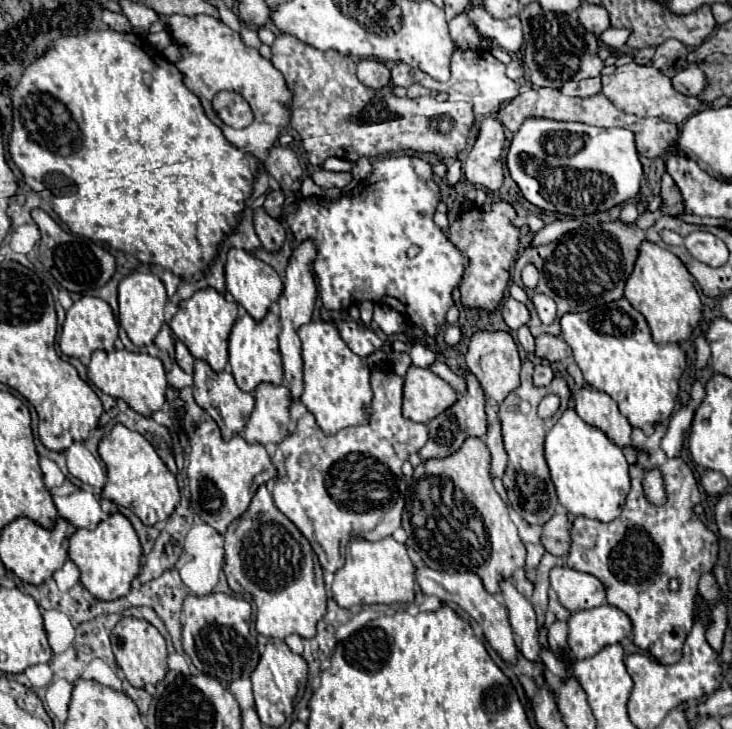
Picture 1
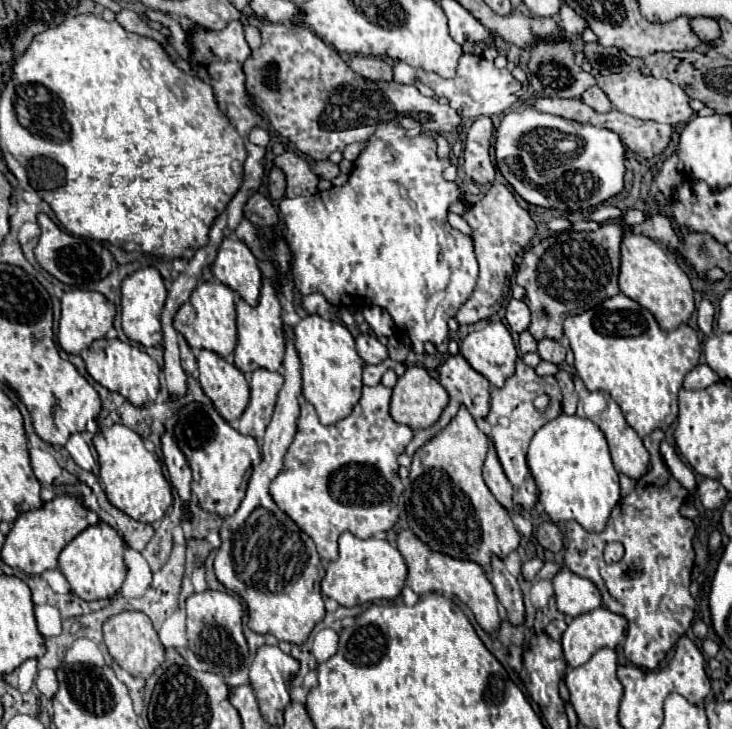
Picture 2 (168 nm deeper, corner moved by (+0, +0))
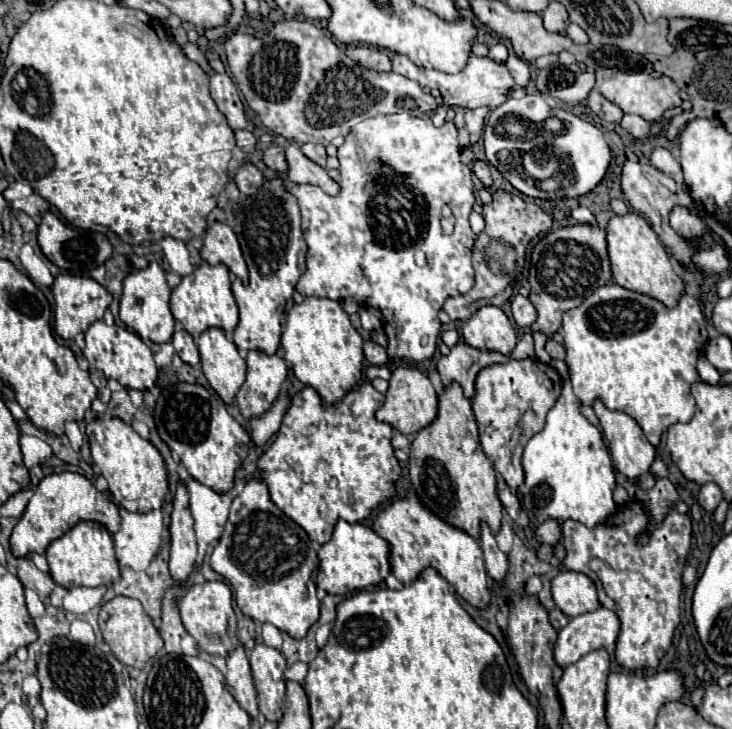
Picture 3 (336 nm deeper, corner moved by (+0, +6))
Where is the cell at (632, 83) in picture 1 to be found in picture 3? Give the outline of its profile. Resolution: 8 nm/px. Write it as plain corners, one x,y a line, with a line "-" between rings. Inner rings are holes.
604,68
599,69
596,72
596,84
595,88
612,103
616,103
624,113
634,113
634,115
640,115
648,121
654,123
654,133
658,133
660,129
660,117
666,109
670,107
678,107
682,105
682,99
680,99
680,89
678,85
662,75
662,77
652,77
643,71
623,72
616,68

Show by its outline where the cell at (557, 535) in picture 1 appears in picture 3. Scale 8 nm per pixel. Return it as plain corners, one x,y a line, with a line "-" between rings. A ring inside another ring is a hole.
546,519
538,529
536,529
536,539
540,543
548,543
548,545
554,545
558,543
562,537
562,529
560,529
560,523
556,519

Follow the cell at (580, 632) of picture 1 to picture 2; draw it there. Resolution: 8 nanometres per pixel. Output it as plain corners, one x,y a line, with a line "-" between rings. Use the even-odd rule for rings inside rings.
606,607
574,617
560,641
566,665
580,667
602,647
616,649
624,641
624,631
626,619

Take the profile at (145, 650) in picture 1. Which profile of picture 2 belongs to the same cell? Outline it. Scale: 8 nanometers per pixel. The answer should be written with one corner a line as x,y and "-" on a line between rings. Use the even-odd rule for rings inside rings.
120,611
104,623
102,631
104,631
104,643
112,659
116,659
116,663
132,677
148,679
154,673
154,669
164,663
164,647
158,639
156,629
152,627
152,621
142,611

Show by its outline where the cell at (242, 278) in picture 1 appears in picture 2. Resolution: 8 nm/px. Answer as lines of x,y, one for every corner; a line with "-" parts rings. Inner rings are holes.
226,237
212,263
214,277
240,293
248,305
256,305
262,287
262,273
256,257
240,239

